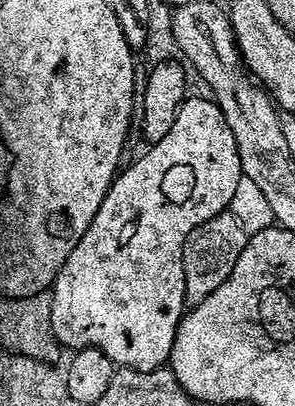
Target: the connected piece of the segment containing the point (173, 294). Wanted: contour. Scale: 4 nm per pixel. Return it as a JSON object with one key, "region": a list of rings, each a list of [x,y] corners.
{"region":[[[186,98],[177,110],[175,125],[171,125],[171,130],[167,132],[167,137],[163,137],[158,143],[152,144],[148,148],[150,151],[142,157],[138,163],[133,163],[129,168],[124,170],[114,179],[110,185],[108,193],[103,197],[103,205],[99,205],[99,213],[95,213],[95,221],[83,233],[79,245],[71,249],[71,257],[63,265],[63,269],[57,275],[57,279],[51,288],[51,319],[53,332],[55,333],[62,348],[80,349],[82,347],[94,347],[107,357],[117,367],[133,367],[136,371],[154,371],[157,367],[164,367],[168,364],[169,354],[173,348],[175,335],[181,324],[181,316],[187,310],[185,301],[185,270],[183,269],[183,249],[185,242],[191,237],[199,225],[211,221],[213,217],[224,211],[228,211],[231,197],[235,197],[235,187],[241,180],[241,162],[239,161],[239,149],[235,145],[235,133],[227,125],[220,107],[212,98],[193,99]]]}

